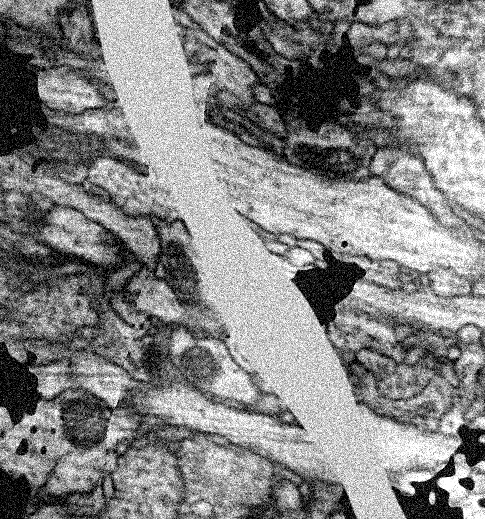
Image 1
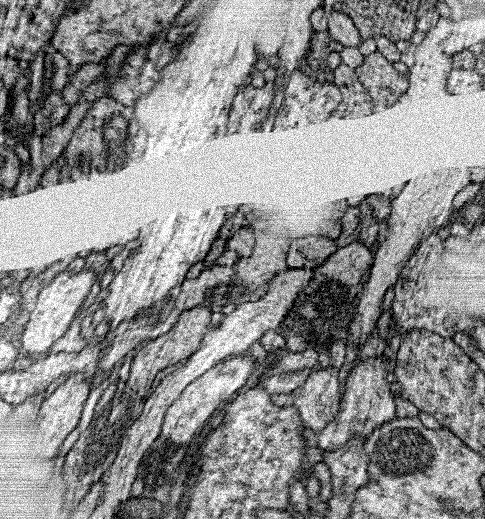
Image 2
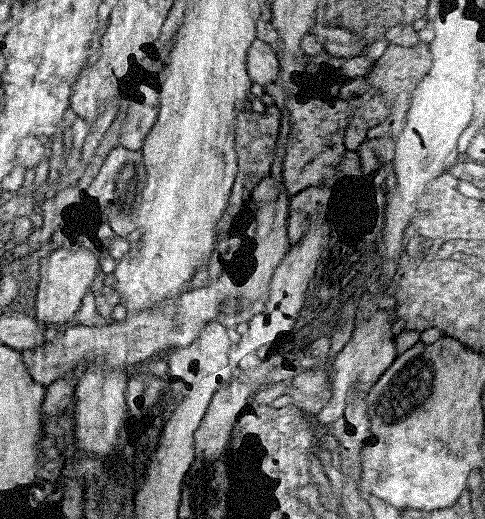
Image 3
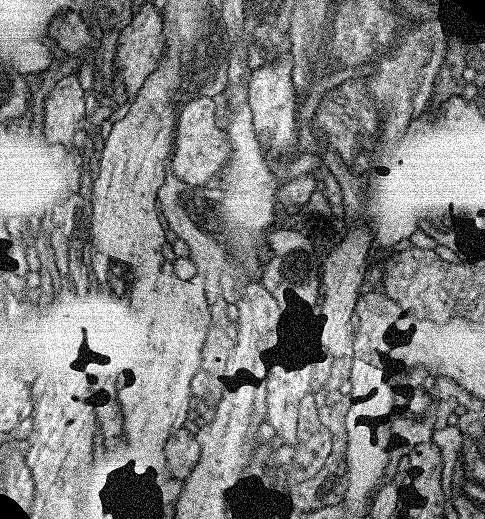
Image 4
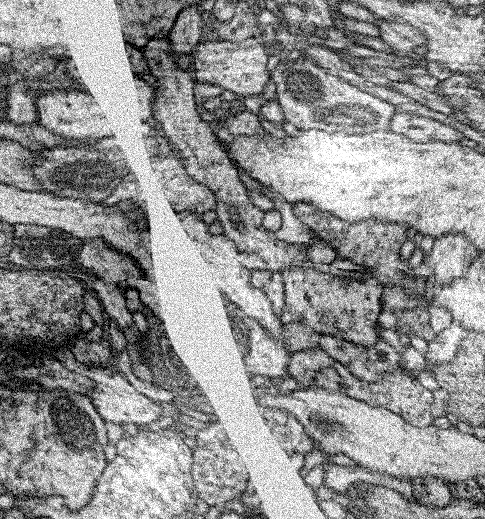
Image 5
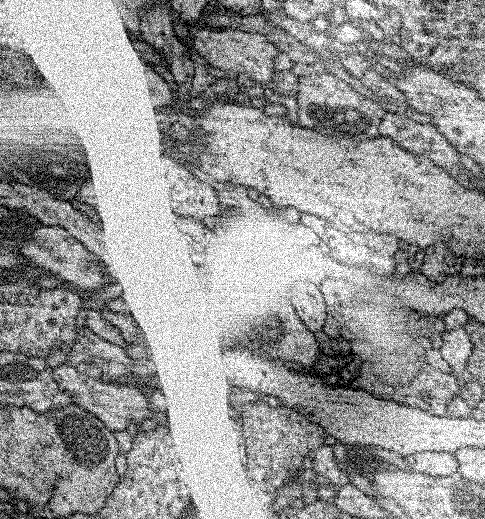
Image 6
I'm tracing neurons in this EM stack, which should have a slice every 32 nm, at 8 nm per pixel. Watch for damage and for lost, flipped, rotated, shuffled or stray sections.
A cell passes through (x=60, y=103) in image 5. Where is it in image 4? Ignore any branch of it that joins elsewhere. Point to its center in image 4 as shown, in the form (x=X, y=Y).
(x=139, y=49)

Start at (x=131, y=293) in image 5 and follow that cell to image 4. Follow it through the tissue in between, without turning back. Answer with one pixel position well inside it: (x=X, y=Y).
(x=299, y=192)

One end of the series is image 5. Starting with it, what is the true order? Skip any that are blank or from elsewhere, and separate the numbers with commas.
5, 3, 2, 6, 1, 4

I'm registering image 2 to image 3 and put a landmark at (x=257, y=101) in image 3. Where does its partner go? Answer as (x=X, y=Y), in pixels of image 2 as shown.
(x=259, y=76)

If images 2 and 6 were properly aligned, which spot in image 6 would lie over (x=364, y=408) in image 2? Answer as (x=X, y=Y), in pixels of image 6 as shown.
(x=108, y=401)

